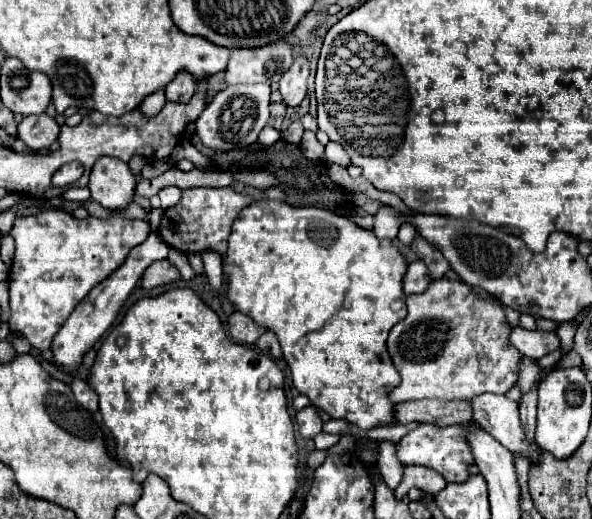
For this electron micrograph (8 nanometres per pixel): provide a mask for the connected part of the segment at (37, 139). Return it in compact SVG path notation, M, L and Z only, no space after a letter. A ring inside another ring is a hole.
M47 114L25 116L19 124L19 138L31 150L47 150L59 136L59 124Z

